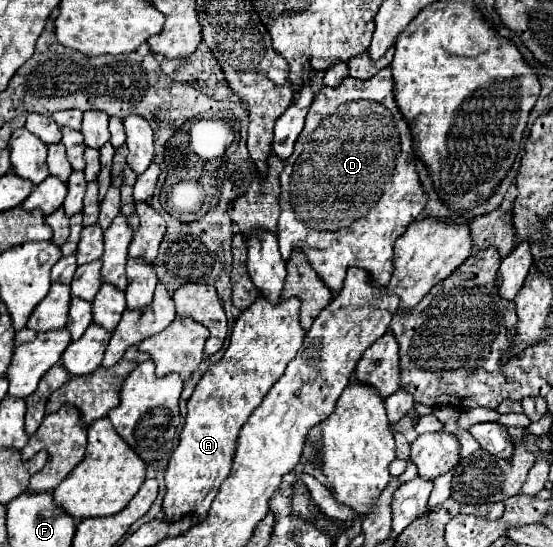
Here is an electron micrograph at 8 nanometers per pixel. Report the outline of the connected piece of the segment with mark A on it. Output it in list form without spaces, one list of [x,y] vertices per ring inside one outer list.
[[[259,296],[237,318],[223,358],[213,364],[195,386],[195,392],[187,402],[187,418],[179,446],[165,472],[167,494],[163,498],[163,514],[167,522],[177,522],[185,516],[193,516],[195,522],[201,522],[209,512],[221,482],[231,472],[237,432],[303,344],[305,332],[299,324],[299,308],[301,302],[297,298],[281,300],[273,306]]]

